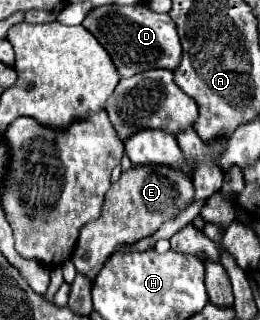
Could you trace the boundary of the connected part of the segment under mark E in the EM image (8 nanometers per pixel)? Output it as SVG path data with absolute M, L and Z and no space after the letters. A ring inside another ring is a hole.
M132 167L122 173L122 177L112 183L110 191L106 193L102 217L86 225L76 241L74 253L70 261L76 267L76 273L84 275L86 279L94 281L96 273L104 267L104 261L116 253L120 245L136 243L144 237L150 237L164 221L176 217L184 211L192 201L192 179L184 177L166 167Z

